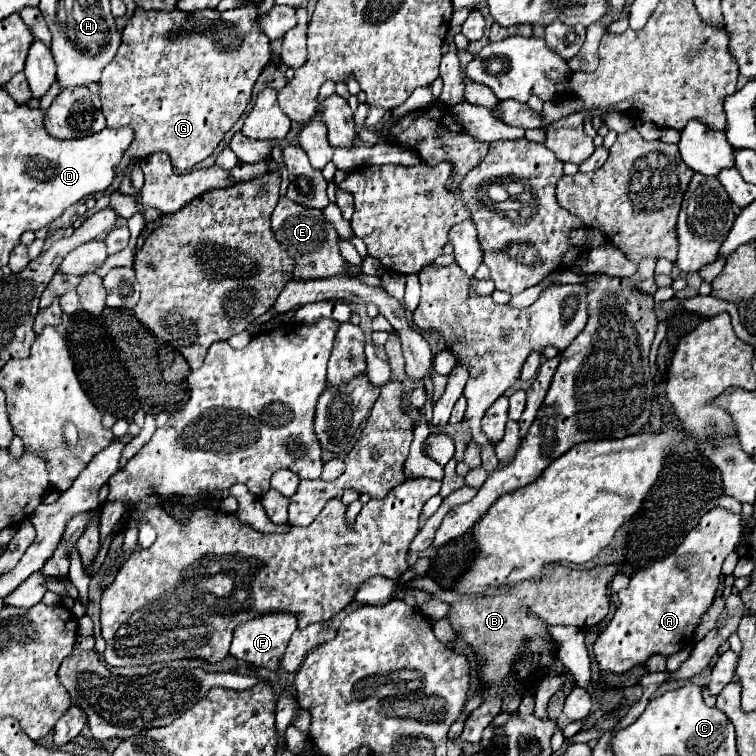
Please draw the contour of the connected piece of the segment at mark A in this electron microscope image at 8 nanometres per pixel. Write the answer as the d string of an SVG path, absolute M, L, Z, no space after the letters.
M714 508L700 518L698 526L688 532L674 554L636 572L630 586L618 592L620 606L594 644L598 666L622 674L634 666L644 666L654 654L670 656L682 650L684 646L678 644L692 640L694 628L716 596L722 562L735 551L741 536L741 516Z

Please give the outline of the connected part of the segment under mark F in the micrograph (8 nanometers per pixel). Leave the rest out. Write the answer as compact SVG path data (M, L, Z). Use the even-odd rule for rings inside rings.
M292 614L260 616L234 630L230 654L248 664L276 670L294 630L296 618Z

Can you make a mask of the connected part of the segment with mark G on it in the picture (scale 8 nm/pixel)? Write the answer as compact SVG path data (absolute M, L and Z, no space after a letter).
M248 2L246 6L226 12L182 12L178 8L172 12L158 12L136 8L134 16L122 30L122 46L114 60L104 68L100 80L100 100L108 128L128 126L136 132L122 164L116 168L118 174L126 170L130 158L144 158L160 150L170 154L176 170L186 172L218 148L226 132L244 114L248 100L252 98L252 88L264 66L270 62L270 40L264 32L258 32L256 18L256 2Z

